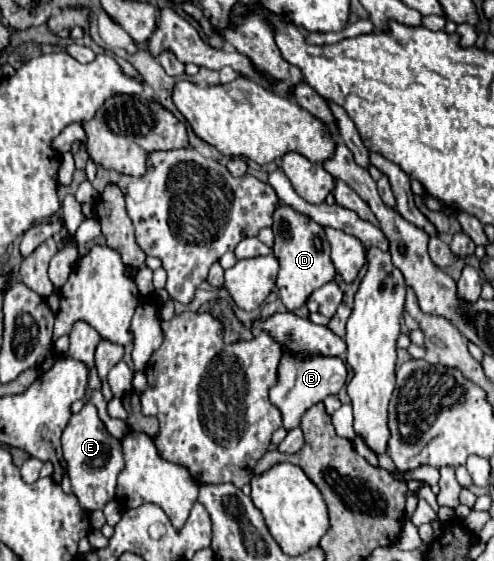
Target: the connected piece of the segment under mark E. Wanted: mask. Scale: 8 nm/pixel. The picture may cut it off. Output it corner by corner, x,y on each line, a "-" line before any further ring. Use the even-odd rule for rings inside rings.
86,402
84,408
74,414
62,434
62,452
72,480
72,492
78,496
84,510
94,512
104,508
116,496
116,478
124,470
122,444
110,436
96,414
96,408

